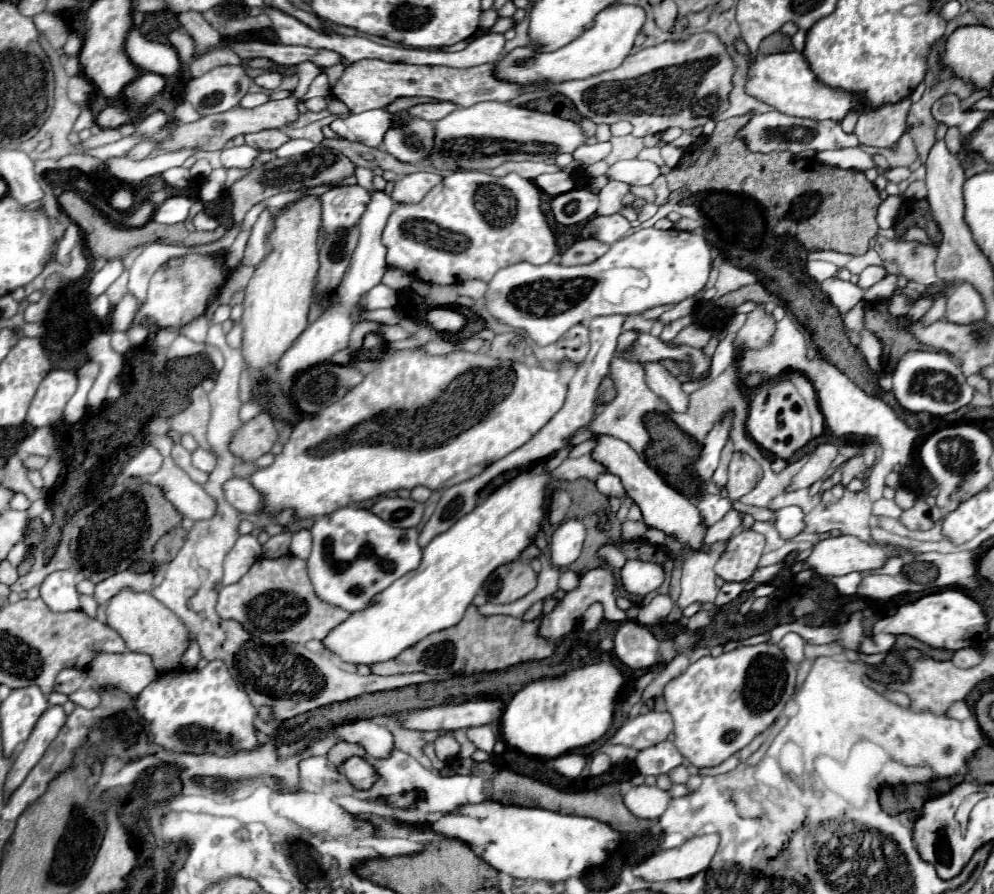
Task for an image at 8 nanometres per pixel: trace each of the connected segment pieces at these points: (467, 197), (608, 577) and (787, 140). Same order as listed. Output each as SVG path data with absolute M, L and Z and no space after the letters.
M455 171L445 177L443 183L433 187L421 203L397 205L385 225L387 265L401 269L427 283L451 285L467 279L479 279L489 283L493 275L507 265L527 261L543 265L557 253L555 235L547 225L545 215L539 209L541 191L533 181L509 173L505 177L493 177L481 171Z
M607 567L591 569L591 571L587 571L585 575L579 577L579 585L577 585L575 589L567 591L565 597L559 599L557 605L555 605L549 613L545 613L545 615L539 617L539 631L537 631L537 633L539 633L543 639L559 645L567 635L573 633L577 621L583 617L583 613L587 611L587 607L593 605L593 603L601 603L601 605L603 605L603 609L605 609L605 619L607 619L607 621L625 621L627 615L625 615L625 611L621 611L621 609L615 605L615 599L617 599L617 595L615 595L615 579L613 579L611 569L607 569Z
M771 111L771 113L755 113L747 121L745 127L741 127L735 133L737 139L745 141L747 149L753 153L771 153L771 151L791 151L791 153L801 153L801 151L827 151L827 149L841 149L841 147L857 147L859 141L855 135L843 133L837 121L825 119L825 121L813 121L813 119L803 119L803 117L789 117L781 111Z

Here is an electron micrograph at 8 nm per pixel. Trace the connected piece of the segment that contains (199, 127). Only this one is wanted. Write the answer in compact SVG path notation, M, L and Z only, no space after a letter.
M309 61L301 63L299 67L299 87L293 91L291 97L283 99L283 101L269 101L265 105L259 105L259 107L253 107L253 109L245 109L245 107L233 107L225 113L217 113L217 115L207 115L207 117L201 117L193 123L187 123L187 125L179 125L179 129L173 133L171 139L159 143L159 149L153 153L153 155L159 155L159 153L167 153L167 151L181 151L181 149L193 149L193 147L199 147L203 151L217 151L217 149L223 149L225 143L237 135L245 135L245 133L257 133L257 131L263 131L263 129L269 129L269 127L283 127L291 121L295 121L299 117L299 111L297 111L297 103L299 103L299 97L303 97L311 85L311 81L321 73L321 69Z

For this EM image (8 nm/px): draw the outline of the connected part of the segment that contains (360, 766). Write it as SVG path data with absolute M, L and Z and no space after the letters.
M349 757L339 767L341 767L341 771L345 771L349 781L359 789L369 789L373 785L373 781L377 779L373 767L361 757Z

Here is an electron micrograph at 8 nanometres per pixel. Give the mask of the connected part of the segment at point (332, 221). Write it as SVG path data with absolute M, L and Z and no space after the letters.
M359 185L333 187L327 193L323 193L321 195L323 233L331 235L337 231L353 229L359 223L369 201L371 201L369 191Z

